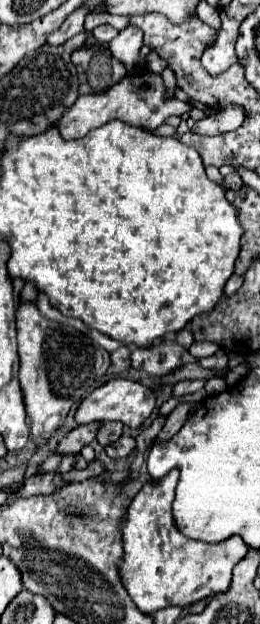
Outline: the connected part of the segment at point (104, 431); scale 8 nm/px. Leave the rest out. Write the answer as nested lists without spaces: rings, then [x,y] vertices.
[[[102,421],[98,433],[96,433],[96,439],[102,447],[118,441],[122,435],[122,423],[108,423],[108,421]]]

